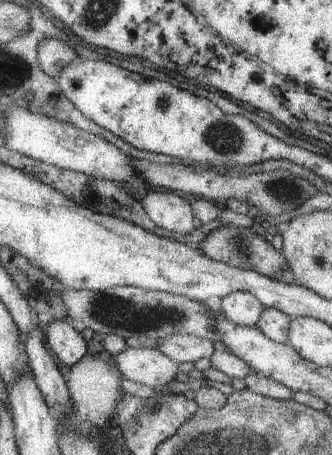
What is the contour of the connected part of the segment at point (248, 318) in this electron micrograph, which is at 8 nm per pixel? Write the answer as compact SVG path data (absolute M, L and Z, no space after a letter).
M235 292L222 299L222 313L243 327L253 327L261 317L263 305L251 292Z

